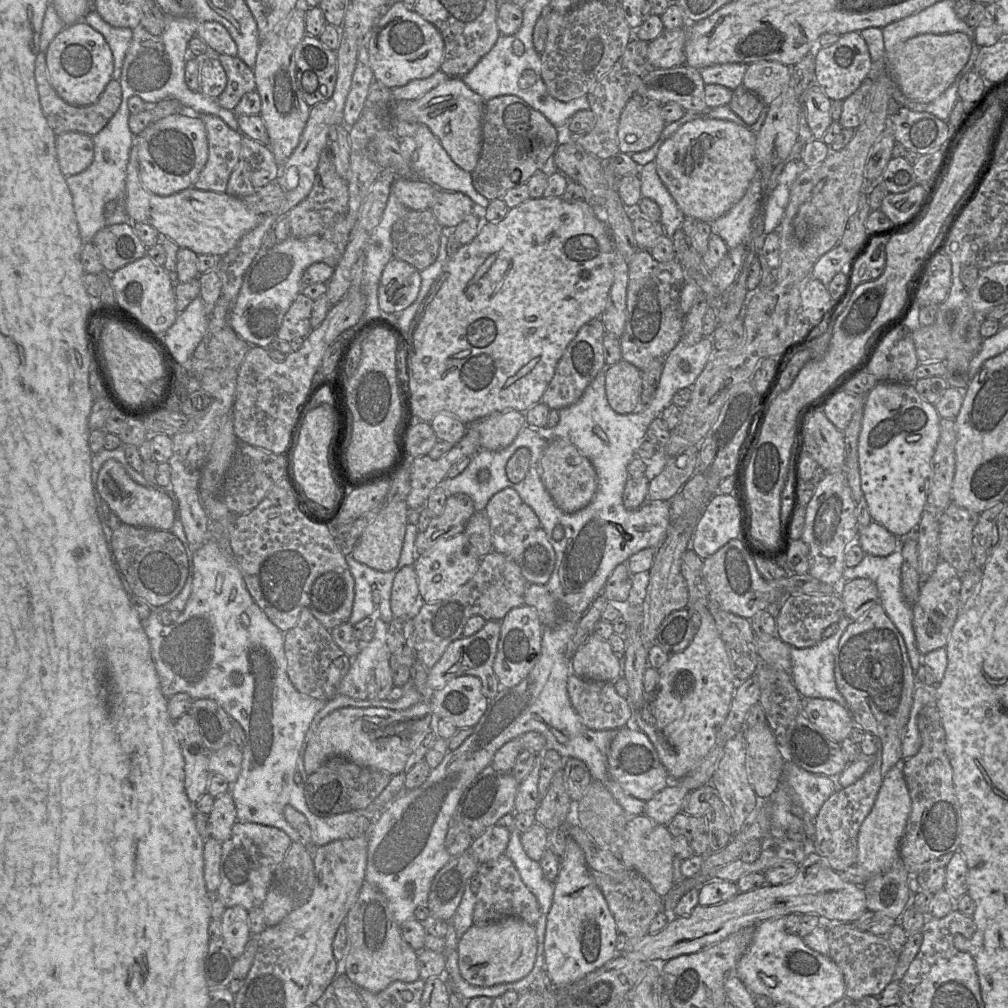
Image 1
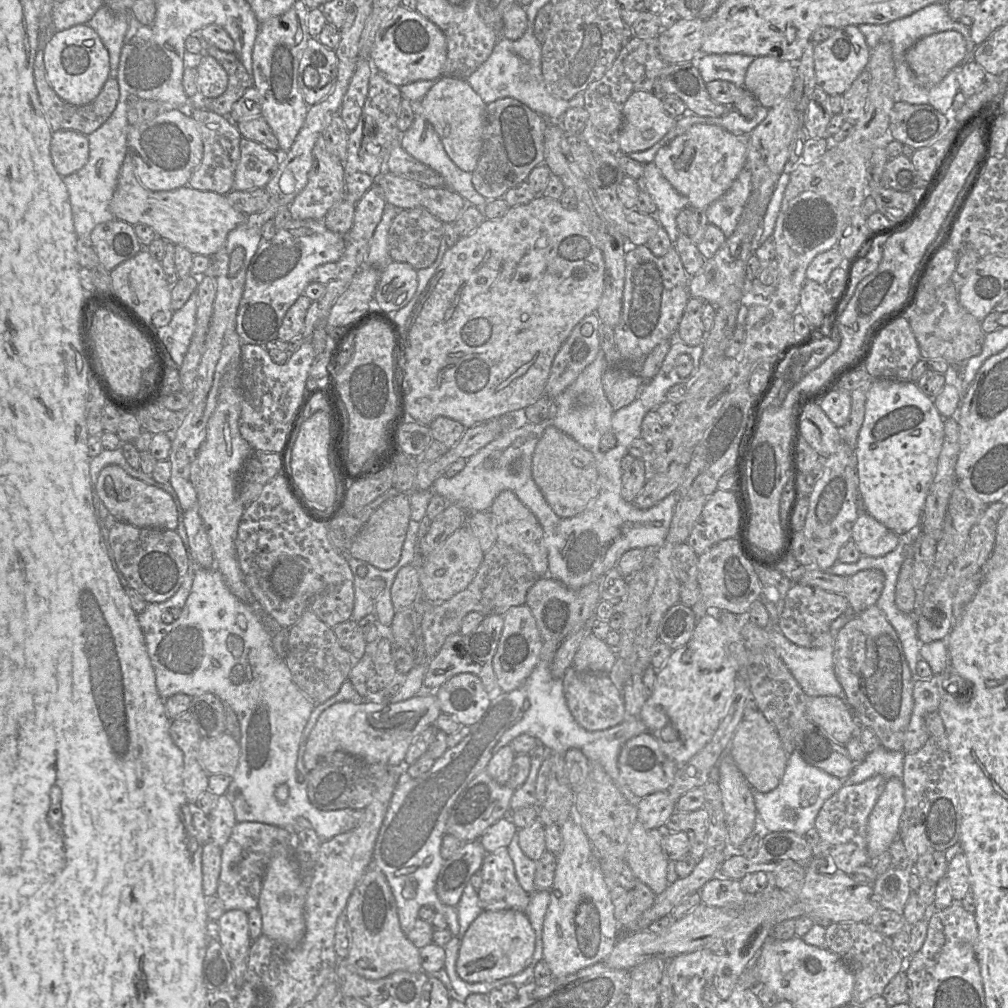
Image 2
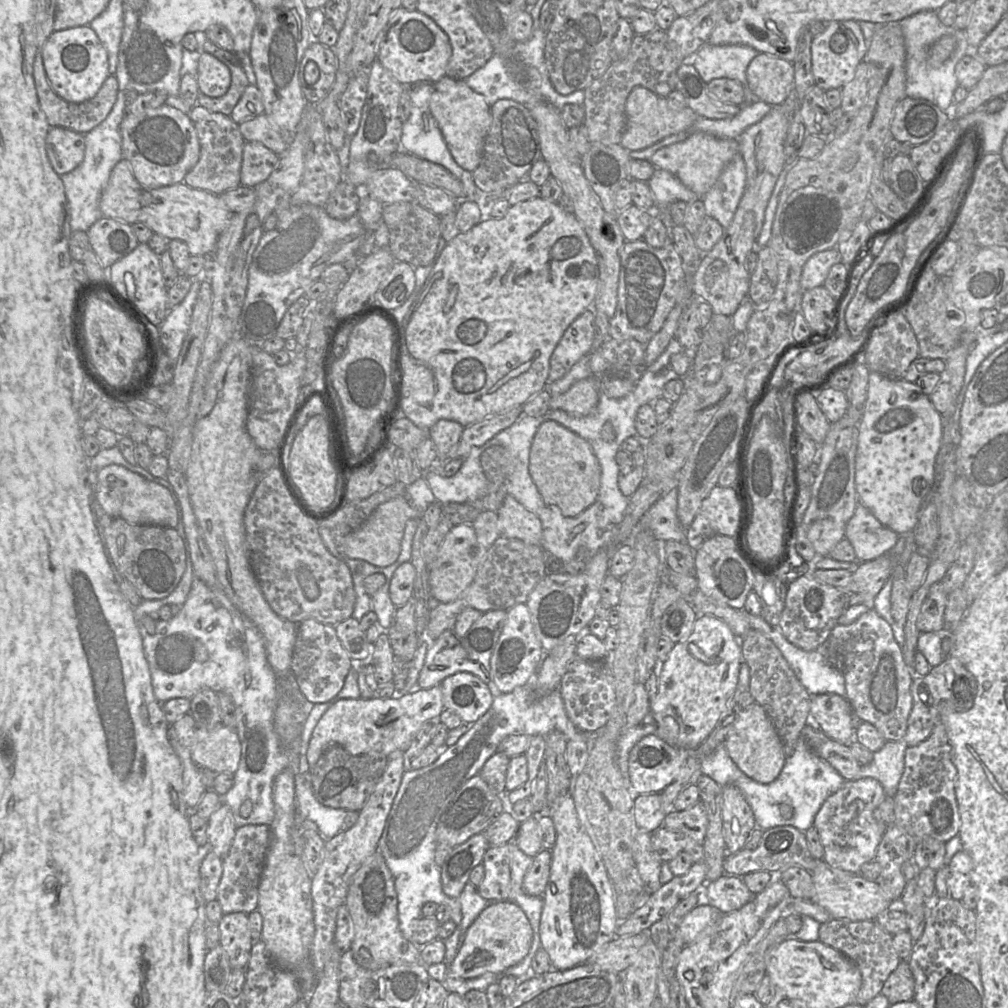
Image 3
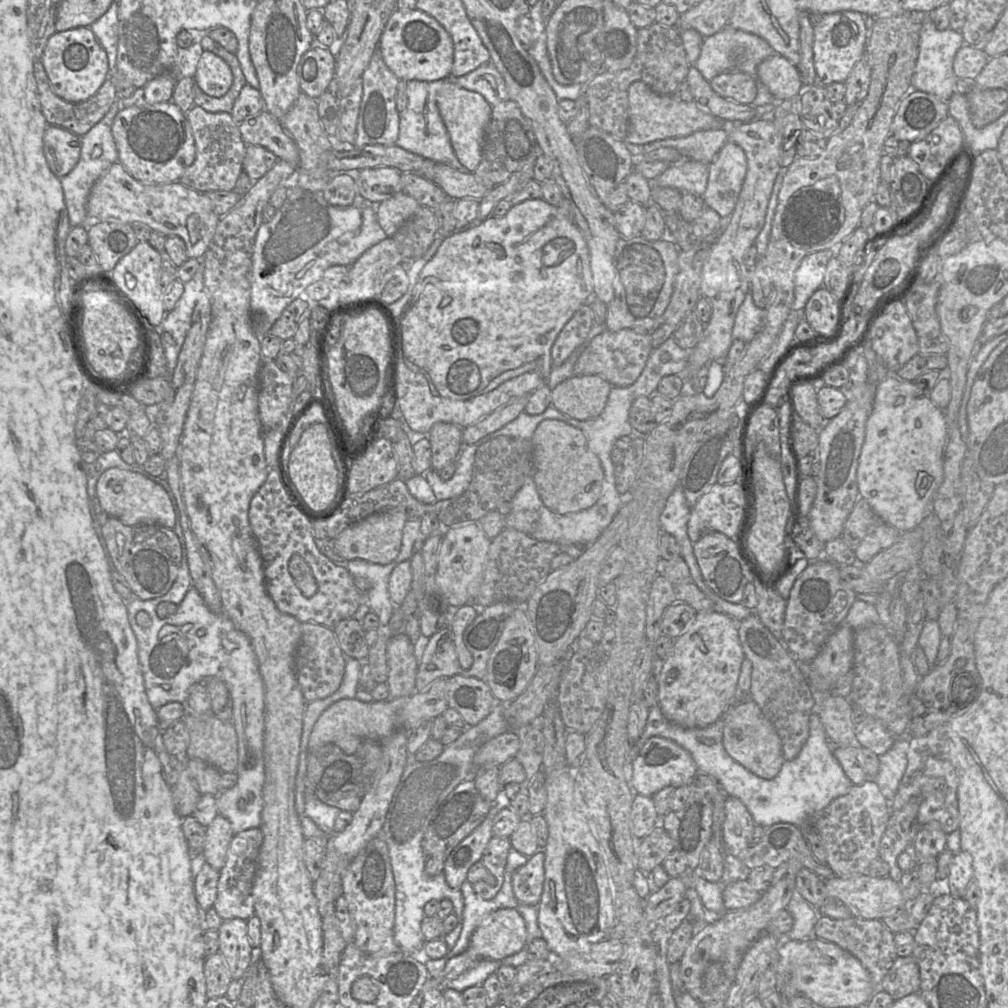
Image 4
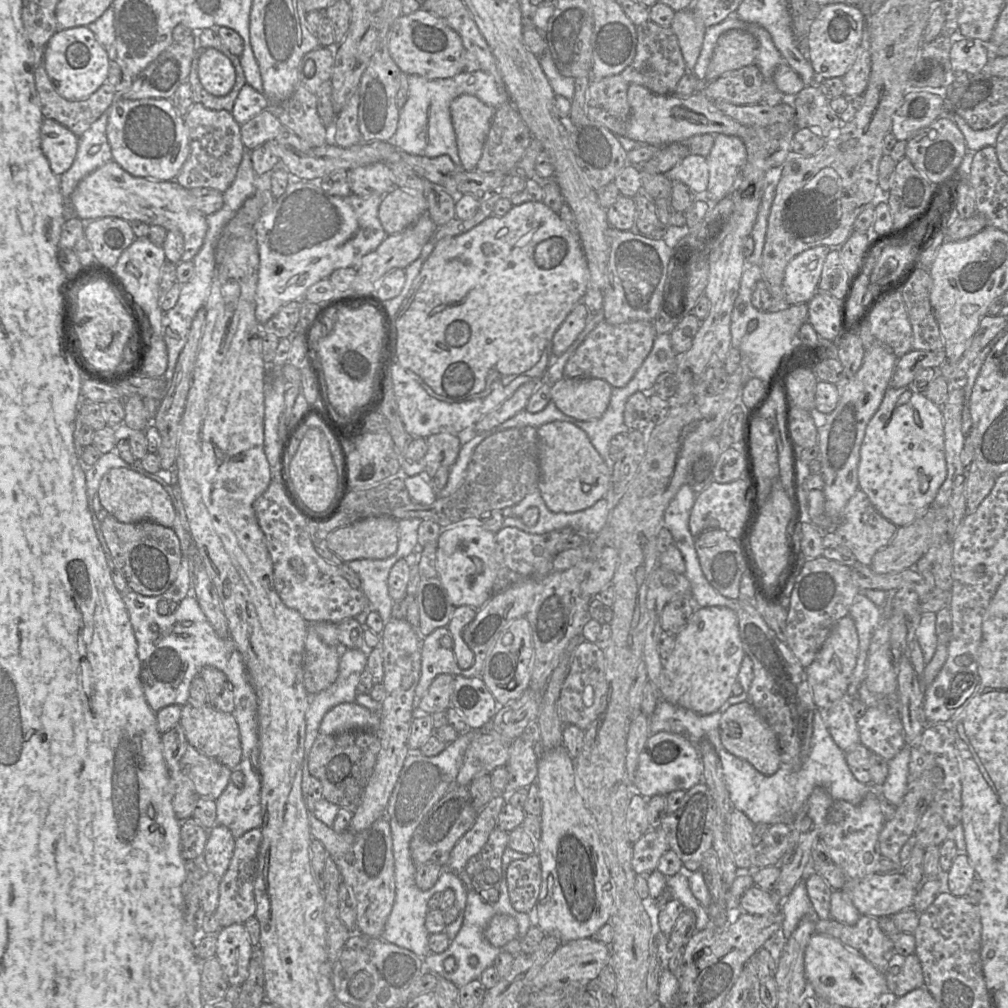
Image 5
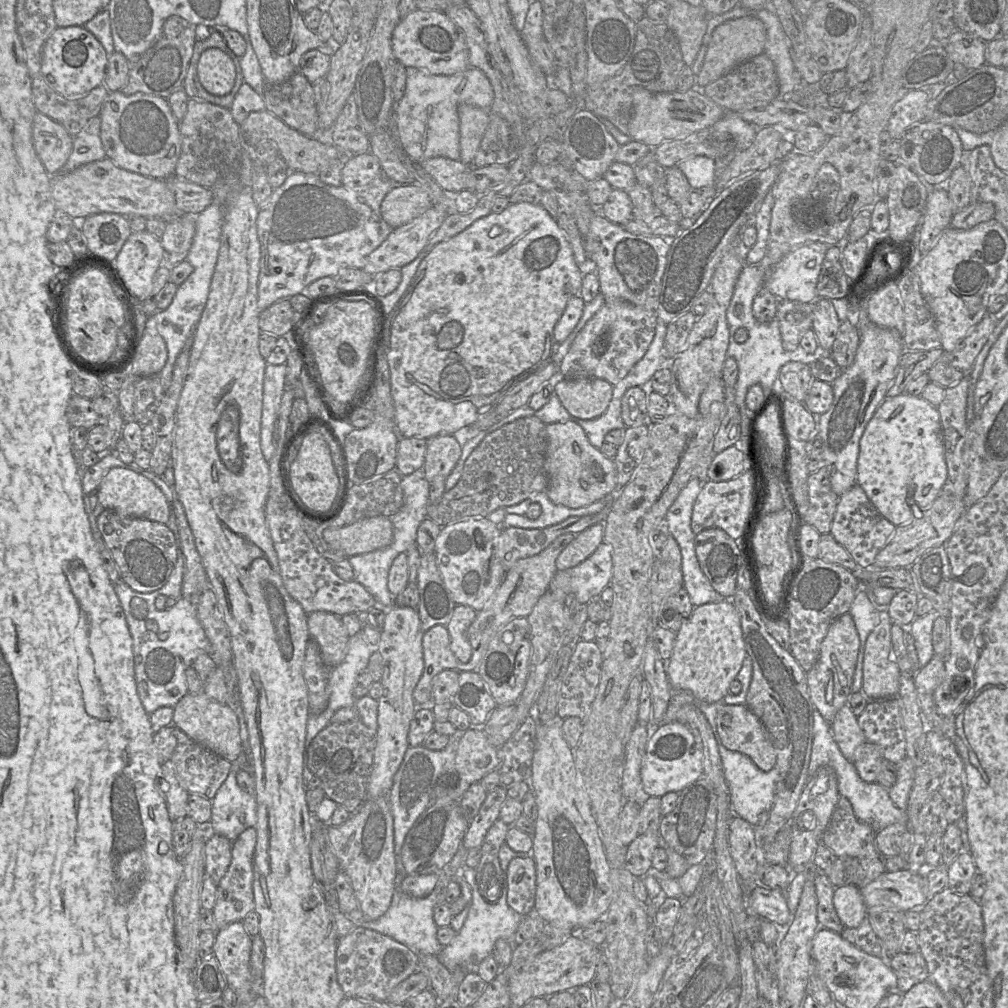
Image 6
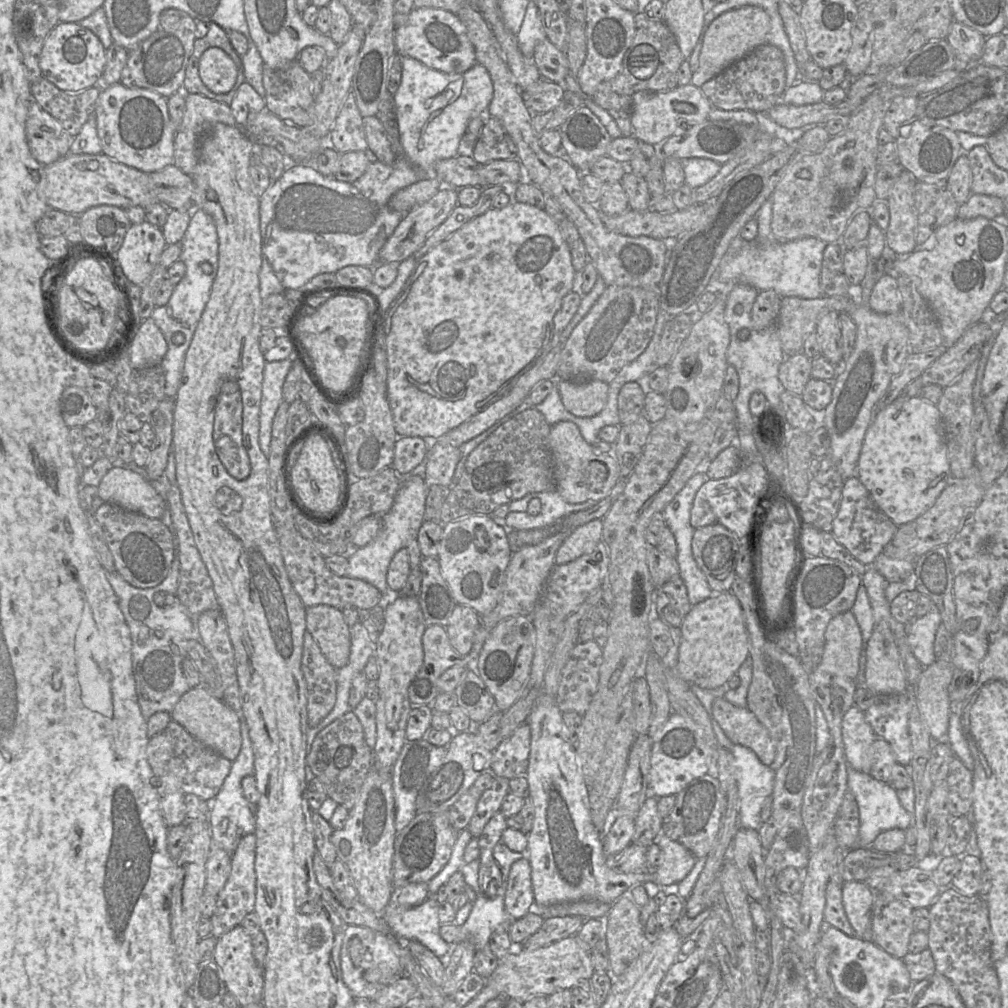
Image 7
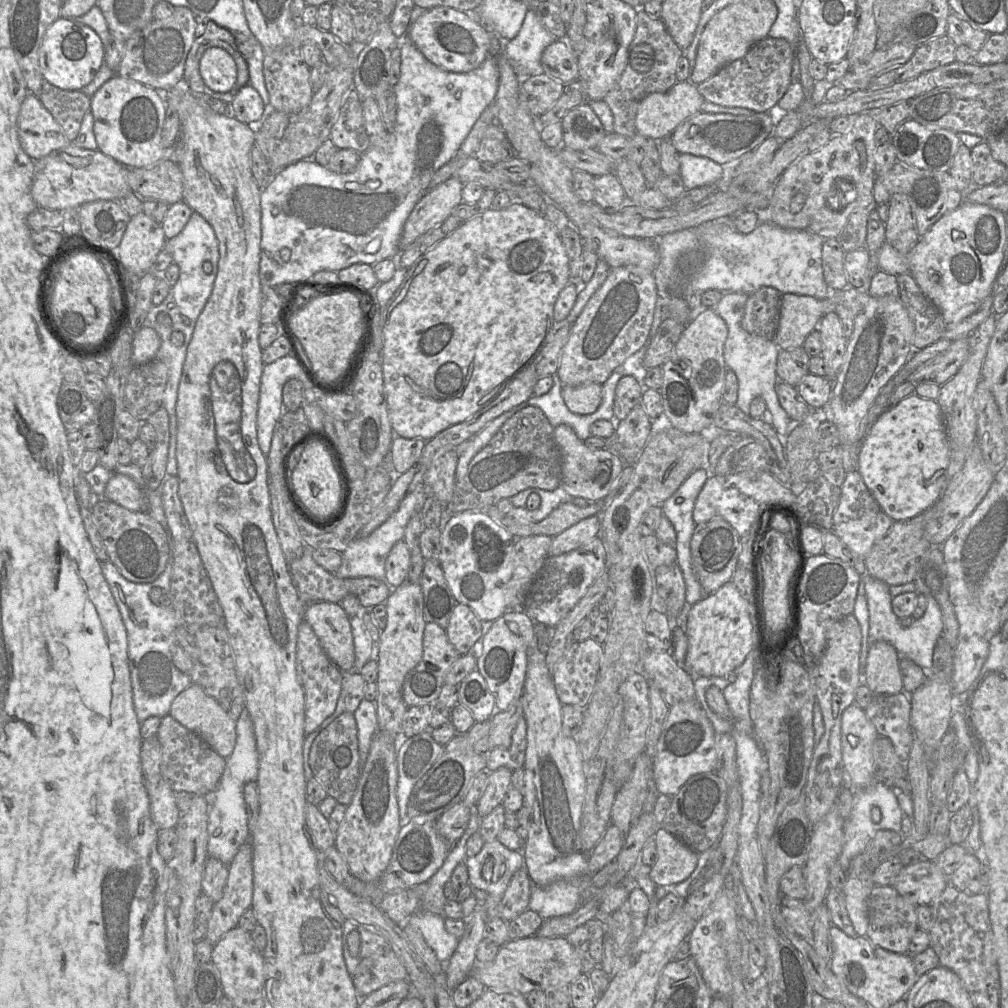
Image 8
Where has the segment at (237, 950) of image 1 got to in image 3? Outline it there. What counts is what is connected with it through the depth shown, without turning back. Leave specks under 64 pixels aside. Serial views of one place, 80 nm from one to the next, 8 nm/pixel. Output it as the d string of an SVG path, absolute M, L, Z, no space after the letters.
M243 912L224 914L218 927L219 944L227 953L232 969L246 969L254 945L248 915Z

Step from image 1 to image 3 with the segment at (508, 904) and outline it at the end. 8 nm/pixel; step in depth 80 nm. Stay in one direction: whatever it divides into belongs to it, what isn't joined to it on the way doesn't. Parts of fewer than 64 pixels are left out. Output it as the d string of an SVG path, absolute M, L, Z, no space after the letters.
M509 843L490 846L482 861L485 876L477 890L484 899L492 903L510 901L511 869Z

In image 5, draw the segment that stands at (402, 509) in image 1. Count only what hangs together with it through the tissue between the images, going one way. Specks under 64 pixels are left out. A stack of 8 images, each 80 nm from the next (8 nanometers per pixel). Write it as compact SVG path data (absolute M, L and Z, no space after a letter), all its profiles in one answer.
M389 516L367 517L329 533L327 545L345 563L358 559L387 559L398 548L398 522L399 520Z

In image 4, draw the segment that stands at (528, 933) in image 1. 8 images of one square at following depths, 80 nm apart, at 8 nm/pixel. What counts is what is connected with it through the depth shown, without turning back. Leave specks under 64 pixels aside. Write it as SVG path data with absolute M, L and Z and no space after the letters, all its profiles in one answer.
M501 908L490 913L474 930L469 946L460 955L448 959L443 973L447 979L455 979L481 960L502 960L527 946L527 929L523 917L516 909Z

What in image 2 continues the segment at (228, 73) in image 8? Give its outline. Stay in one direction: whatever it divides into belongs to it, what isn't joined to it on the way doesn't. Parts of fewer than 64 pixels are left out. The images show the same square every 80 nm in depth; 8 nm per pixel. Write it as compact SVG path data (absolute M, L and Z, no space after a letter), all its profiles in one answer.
M205 55L197 67L197 85L202 98L217 98L228 86L228 74L211 55Z

